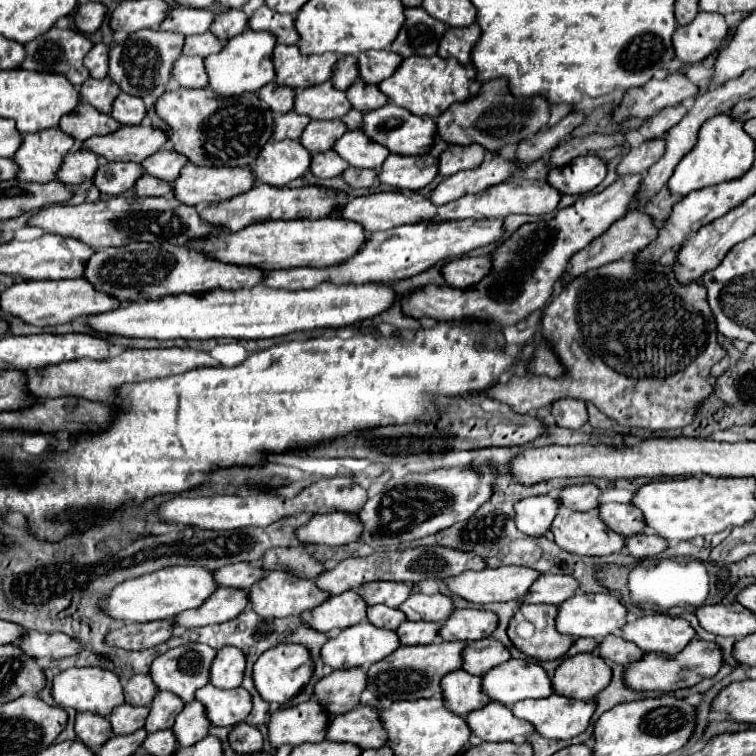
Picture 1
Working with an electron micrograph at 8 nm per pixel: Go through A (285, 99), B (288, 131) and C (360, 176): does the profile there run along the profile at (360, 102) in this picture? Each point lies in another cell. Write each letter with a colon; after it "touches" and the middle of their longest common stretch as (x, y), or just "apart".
A: apart
B: apart
C: apart

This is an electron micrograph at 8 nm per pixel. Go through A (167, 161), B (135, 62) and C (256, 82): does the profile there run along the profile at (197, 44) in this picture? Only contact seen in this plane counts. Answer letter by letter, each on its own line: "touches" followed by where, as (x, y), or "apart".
A: apart
B: touches (182, 45)
C: touches (214, 52)

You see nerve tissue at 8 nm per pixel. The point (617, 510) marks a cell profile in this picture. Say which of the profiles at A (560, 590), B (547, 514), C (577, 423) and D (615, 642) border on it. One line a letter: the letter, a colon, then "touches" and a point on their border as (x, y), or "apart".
A: apart
B: apart
C: apart
D: apart

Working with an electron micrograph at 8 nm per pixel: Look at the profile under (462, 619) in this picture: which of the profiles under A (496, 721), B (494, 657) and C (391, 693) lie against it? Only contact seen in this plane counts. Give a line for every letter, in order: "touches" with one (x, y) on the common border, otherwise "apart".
A: apart
B: touches (477, 639)
C: touches (452, 641)

